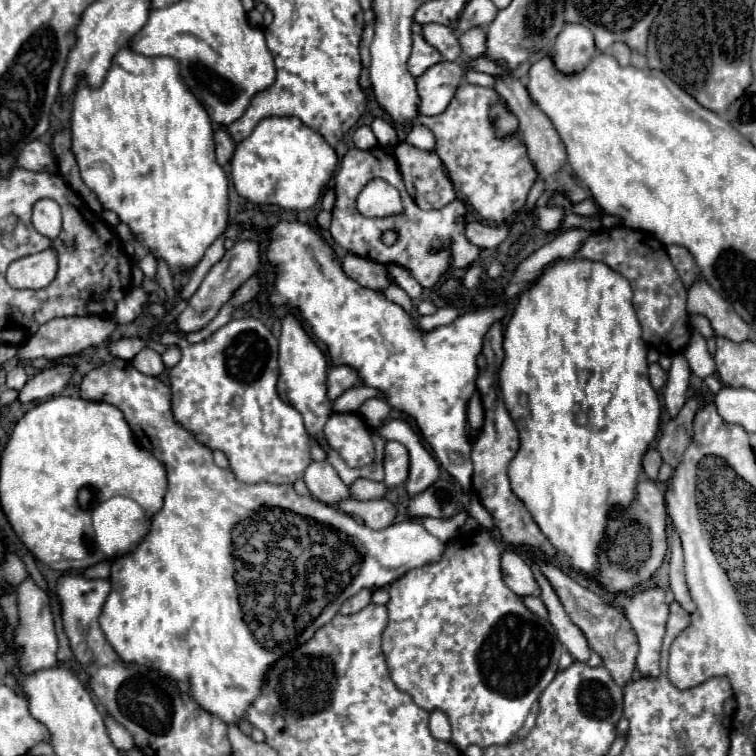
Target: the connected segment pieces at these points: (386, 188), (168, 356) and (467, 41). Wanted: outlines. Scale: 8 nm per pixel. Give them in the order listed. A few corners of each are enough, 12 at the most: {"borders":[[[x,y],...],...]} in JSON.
{"borders":[[[383,179],[369,181],[357,197],[365,217],[403,211],[399,191]],[[169,345],[163,351],[163,363],[173,369],[179,363],[181,349]],[[471,27],[459,35],[467,57],[487,55],[485,27]]]}

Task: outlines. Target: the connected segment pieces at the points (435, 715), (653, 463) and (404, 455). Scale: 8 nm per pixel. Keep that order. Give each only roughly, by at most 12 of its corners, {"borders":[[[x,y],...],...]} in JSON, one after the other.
{"borders":[[[431,711],[429,729],[435,739],[449,741],[451,727],[443,711]],[[657,449],[643,455],[643,471],[649,479],[657,479],[661,455]],[[385,441],[383,467],[389,489],[407,481],[409,451]]]}

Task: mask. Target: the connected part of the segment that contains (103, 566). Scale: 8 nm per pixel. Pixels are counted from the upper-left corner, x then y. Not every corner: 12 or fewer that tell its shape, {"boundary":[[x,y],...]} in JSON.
{"boundary":[[101,561],[85,569],[85,577],[107,579],[110,576],[109,561]]}

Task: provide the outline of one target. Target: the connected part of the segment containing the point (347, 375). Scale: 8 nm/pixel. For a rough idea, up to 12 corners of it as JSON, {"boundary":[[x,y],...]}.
{"boundary":[[331,367],[327,397],[333,403],[347,389],[361,385],[351,367]]}

